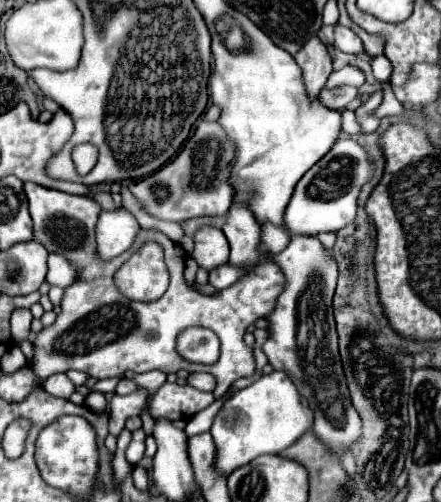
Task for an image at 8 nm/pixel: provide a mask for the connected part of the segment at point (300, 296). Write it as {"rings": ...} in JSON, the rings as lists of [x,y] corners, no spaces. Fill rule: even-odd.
{"rings":[[[290,235],[286,249],[276,253],[272,261],[282,269],[286,283],[272,313],[266,317],[272,341],[266,339],[262,351],[274,369],[290,373],[288,377],[296,383],[298,393],[308,401],[314,411],[314,435],[332,453],[348,451],[362,435],[362,419],[350,401],[338,353],[338,333],[332,311],[338,265],[320,239],[312,235]]]}

